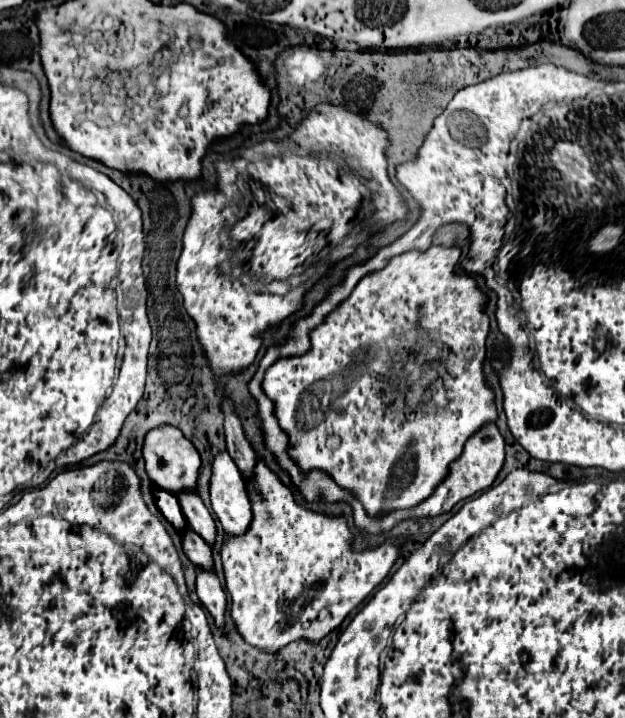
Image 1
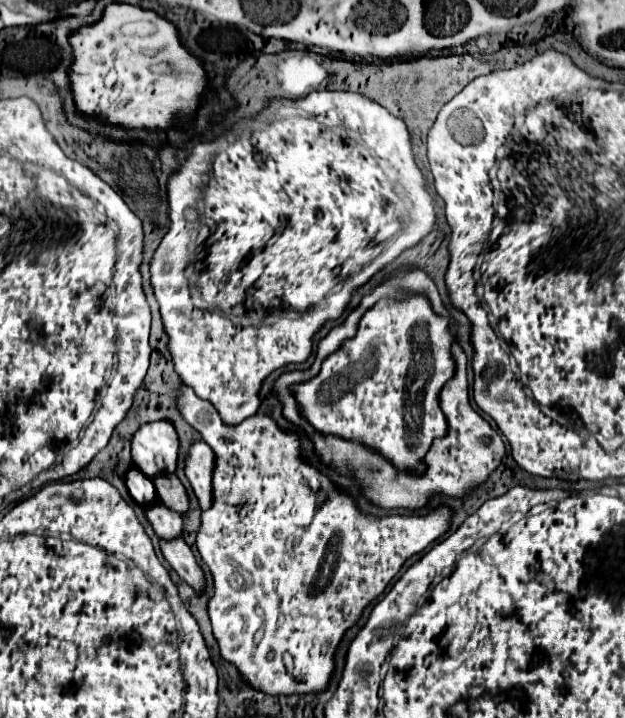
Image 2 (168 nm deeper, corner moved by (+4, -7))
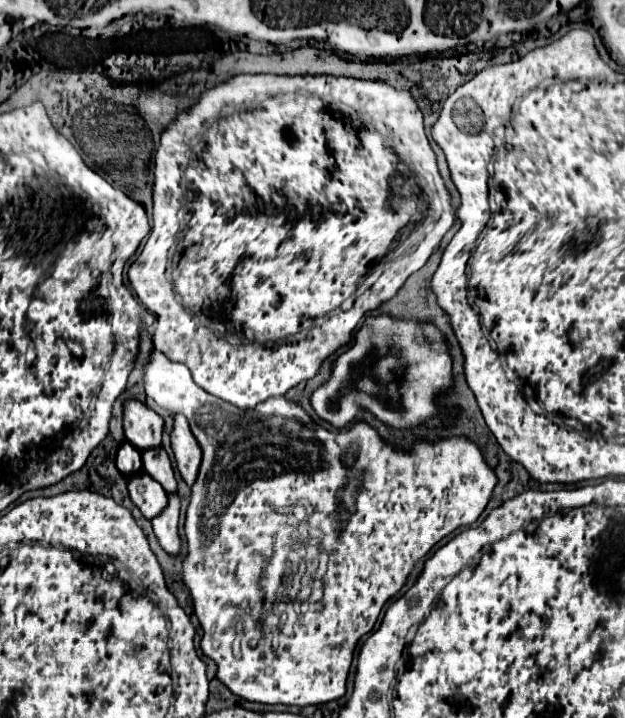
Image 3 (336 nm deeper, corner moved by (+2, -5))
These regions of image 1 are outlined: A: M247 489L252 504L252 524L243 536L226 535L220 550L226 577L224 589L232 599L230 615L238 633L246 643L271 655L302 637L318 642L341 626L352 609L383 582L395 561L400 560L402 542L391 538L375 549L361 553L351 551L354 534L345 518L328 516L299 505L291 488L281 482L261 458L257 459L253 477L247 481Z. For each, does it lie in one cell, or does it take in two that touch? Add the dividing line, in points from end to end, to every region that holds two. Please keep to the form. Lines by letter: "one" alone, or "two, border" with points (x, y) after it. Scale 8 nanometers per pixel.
A: one

